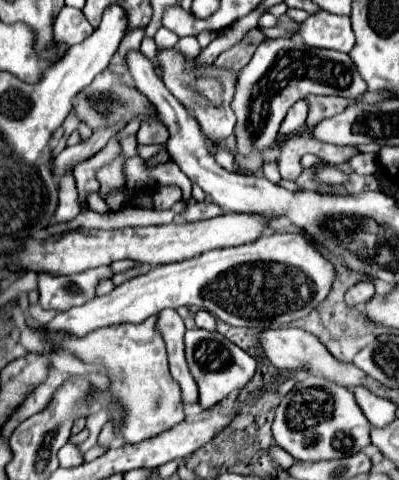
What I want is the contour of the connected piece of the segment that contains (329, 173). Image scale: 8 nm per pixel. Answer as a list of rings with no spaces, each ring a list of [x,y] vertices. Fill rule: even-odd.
[[[319,166],[315,172],[315,178],[323,184],[341,184],[347,180],[347,174],[343,174],[339,168],[331,168],[331,166]]]

